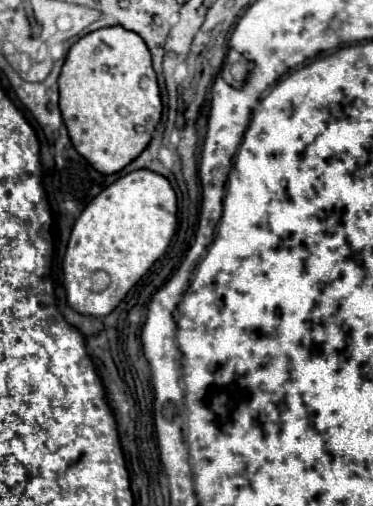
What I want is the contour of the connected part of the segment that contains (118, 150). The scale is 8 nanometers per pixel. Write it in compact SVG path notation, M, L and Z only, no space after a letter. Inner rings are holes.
M104 27L78 39L66 57L58 79L59 108L68 127L74 149L100 173L112 175L122 171L134 161L150 143L150 133L138 133L136 129L154 129L162 116L162 101L156 73L152 69L150 51L140 35L124 27Z

